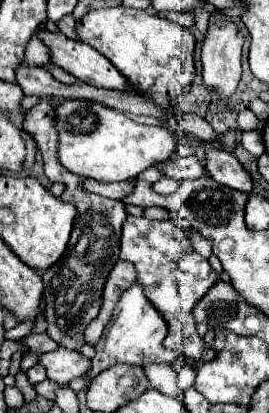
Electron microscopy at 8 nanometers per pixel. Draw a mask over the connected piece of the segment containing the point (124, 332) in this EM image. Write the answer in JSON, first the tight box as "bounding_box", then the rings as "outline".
{"bounding_box":[69,282,179,394],"outline":[[[137,282],[131,288],[127,288],[115,310],[111,316],[111,322],[105,326],[105,332],[99,340],[99,344],[95,346],[97,354],[93,358],[93,366],[85,376],[79,376],[75,380],[69,382],[69,388],[77,394],[81,390],[87,390],[89,382],[103,370],[107,370],[109,366],[115,364],[137,364],[137,366],[145,366],[149,362],[179,362],[179,354],[173,350],[163,348],[163,338],[167,336],[167,324],[163,320],[163,316],[157,312],[157,308],[151,304],[151,300],[145,296],[145,288]]]}

